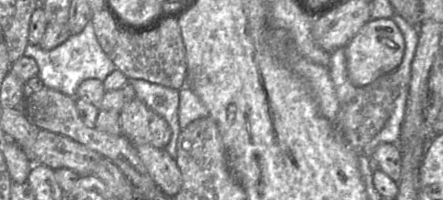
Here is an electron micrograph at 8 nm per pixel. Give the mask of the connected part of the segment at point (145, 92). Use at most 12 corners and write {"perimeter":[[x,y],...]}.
{"perimeter":[[129,79],[136,98],[163,117],[171,129],[165,147],[176,159],[179,90]]}

